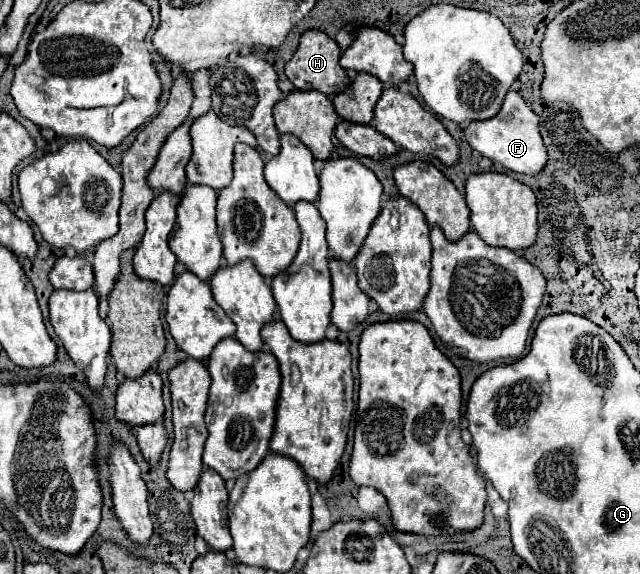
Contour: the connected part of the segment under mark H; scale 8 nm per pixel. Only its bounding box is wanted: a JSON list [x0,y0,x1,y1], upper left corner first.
[286,31,350,97]

